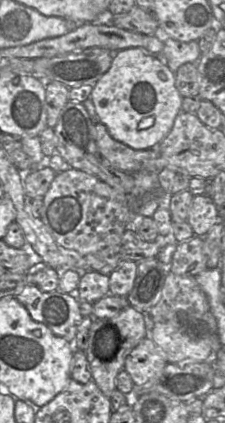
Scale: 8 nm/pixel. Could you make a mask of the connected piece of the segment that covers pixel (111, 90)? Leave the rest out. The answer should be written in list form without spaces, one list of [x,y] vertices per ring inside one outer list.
[[[142,48],[114,53],[110,68],[92,88],[91,100],[111,137],[136,150],[159,145],[182,111],[175,75],[156,55]]]

